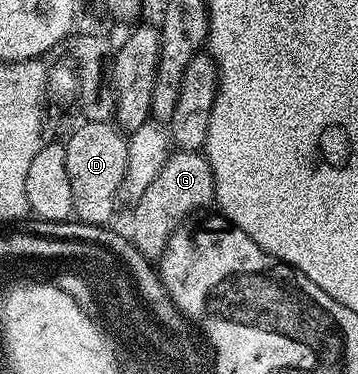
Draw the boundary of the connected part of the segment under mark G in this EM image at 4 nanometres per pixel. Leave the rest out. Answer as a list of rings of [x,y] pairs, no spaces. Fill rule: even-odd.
[[[172,150],[145,193],[134,200],[129,239],[147,260],[158,260],[173,232],[184,226],[194,211],[214,203],[215,182],[206,155],[202,151]]]

